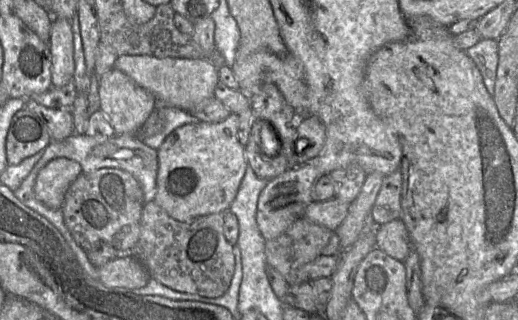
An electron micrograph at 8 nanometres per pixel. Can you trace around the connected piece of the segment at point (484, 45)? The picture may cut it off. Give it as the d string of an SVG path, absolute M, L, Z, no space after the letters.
M481 39L476 45L468 48L466 53L480 70L488 92L493 95L499 62L498 41Z

